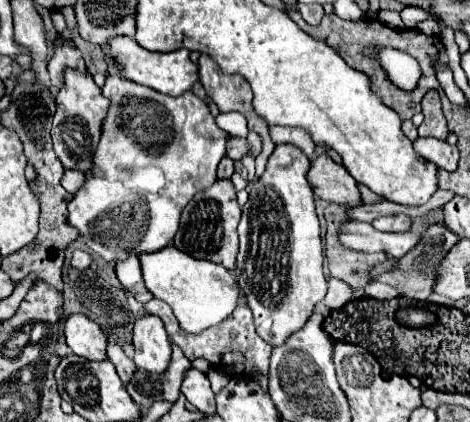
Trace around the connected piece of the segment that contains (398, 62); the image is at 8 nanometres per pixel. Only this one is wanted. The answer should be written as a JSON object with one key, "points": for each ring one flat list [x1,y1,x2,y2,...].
{"points":[[369,48,371,56,375,56,381,66,387,70,387,76,393,80,393,84,401,86,403,90,413,90,417,80,419,80,419,64,413,56,405,54,405,52,397,52,397,50,389,50,389,48]]}

